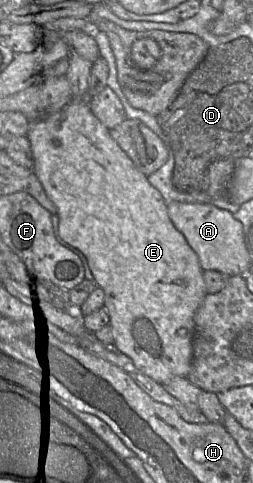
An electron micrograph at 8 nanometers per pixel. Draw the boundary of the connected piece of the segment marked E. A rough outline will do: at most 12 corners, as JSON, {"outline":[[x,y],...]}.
{"outline":[[87,98],[29,122],[116,347],[187,377],[204,270]]}

